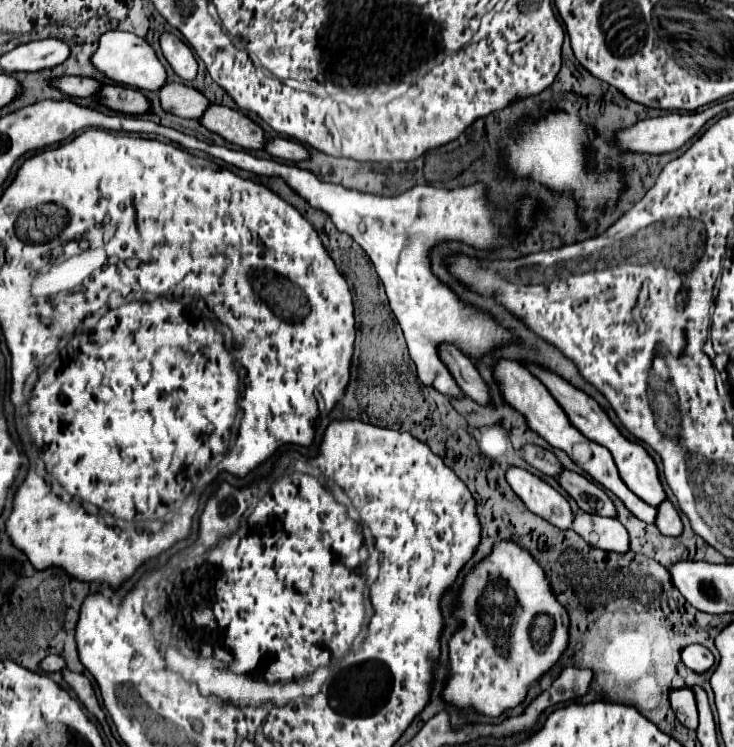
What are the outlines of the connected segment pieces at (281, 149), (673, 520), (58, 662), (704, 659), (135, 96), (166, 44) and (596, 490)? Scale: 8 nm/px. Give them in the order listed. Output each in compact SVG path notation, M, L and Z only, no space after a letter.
M280 137L266 141L264 151L272 157L280 157L280 159L286 159L286 161L308 159L308 151L300 143L290 141L290 139L280 139Z
M662 501L662 505L656 507L656 527L660 529L662 535L680 535L682 533L682 521L678 511L672 507L670 501Z
M48 655L44 661L40 661L40 671L44 671L44 673L54 673L54 671L62 669L64 665L66 665L66 663L64 663L62 657L58 657L58 655Z
M688 645L682 649L682 661L696 673L704 673L714 665L714 655L704 645Z
M102 85L98 97L104 107L126 115L140 115L150 107L148 99L140 91L122 85Z
M164 33L160 37L160 47L162 47L166 61L174 69L174 73L182 77L184 81L194 81L198 63L194 59L192 49L184 41L180 41L176 35L170 35L170 33Z
M562 469L560 475L556 475L556 481L578 503L578 507L582 511L596 513L602 517L616 517L616 509L614 509L610 497L606 495L606 491L602 487L598 487L596 483L592 483L590 479L582 477L576 471Z

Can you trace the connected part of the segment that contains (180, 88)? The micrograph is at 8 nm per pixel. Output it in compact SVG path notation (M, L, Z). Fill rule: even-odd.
M180 83L162 85L158 97L164 111L184 119L198 119L210 105L210 101L200 91Z

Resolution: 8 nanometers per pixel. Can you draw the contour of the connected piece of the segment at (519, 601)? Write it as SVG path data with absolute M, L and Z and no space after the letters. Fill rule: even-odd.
M502 541L494 547L494 553L488 559L476 565L476 569L464 579L460 601L462 607L456 613L464 621L464 627L450 639L452 675L442 695L450 705L456 705L460 709L476 709L478 713L484 713L488 717L498 717L502 711L516 707L524 699L528 687L558 661L558 657L568 645L568 613L552 597L542 567L528 551L524 551L512 541ZM540 613L546 613L554 619L554 631L548 647L536 651L530 637L530 627L534 617Z

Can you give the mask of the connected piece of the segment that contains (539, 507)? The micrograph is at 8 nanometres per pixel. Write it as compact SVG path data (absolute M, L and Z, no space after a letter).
M514 465L506 469L506 481L534 515L546 519L558 529L568 529L572 525L574 513L570 509L568 499L560 495L554 487L550 487L546 481Z

